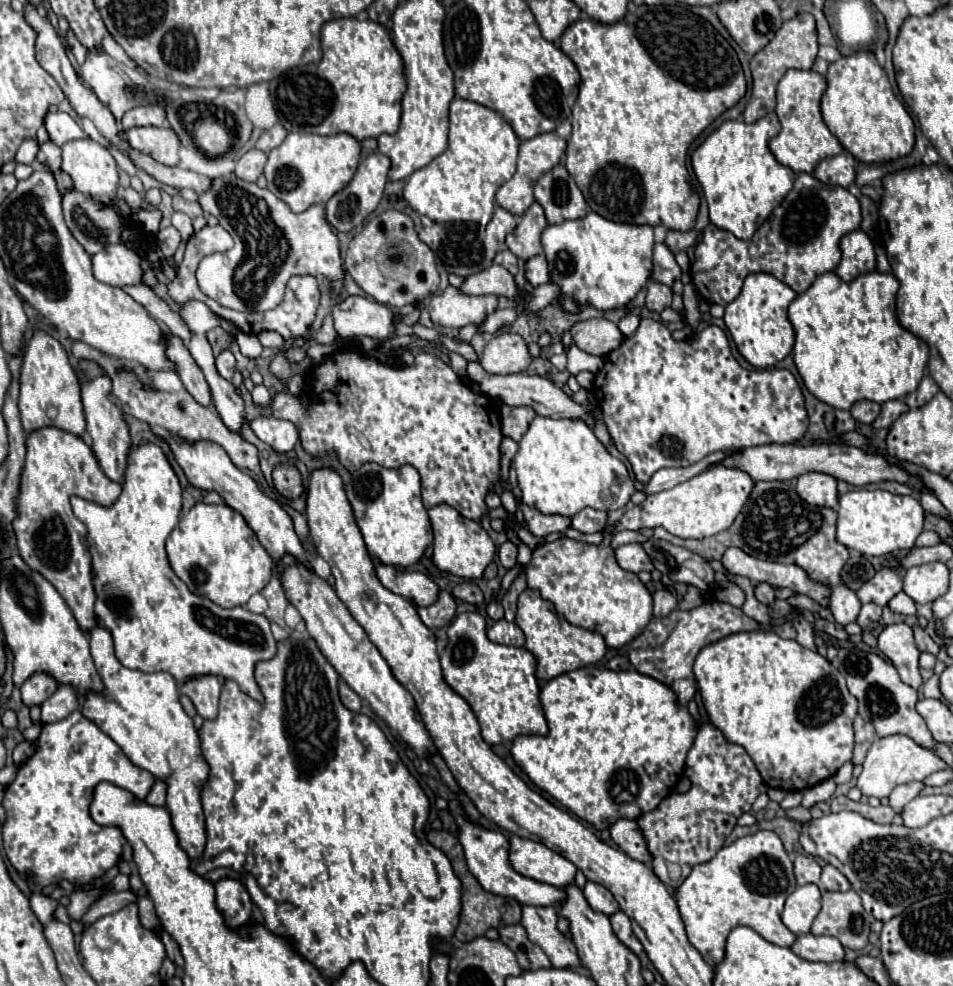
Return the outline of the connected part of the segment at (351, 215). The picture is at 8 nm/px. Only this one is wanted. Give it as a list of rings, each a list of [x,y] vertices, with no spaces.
[[[374,152],[358,164],[358,170],[356,170],[354,178],[350,180],[350,184],[344,186],[340,192],[336,192],[328,202],[324,202],[326,220],[336,232],[350,232],[350,230],[360,228],[364,224],[364,220],[376,210],[376,206],[380,204],[382,194],[384,194],[388,170],[390,170],[390,160],[384,154]]]

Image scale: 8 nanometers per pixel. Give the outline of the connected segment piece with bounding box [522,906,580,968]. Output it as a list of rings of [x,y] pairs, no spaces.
[[[524,906],[522,926],[528,932],[530,942],[538,944],[550,958],[554,968],[576,968],[580,958],[576,946],[556,928],[558,916],[552,906]]]

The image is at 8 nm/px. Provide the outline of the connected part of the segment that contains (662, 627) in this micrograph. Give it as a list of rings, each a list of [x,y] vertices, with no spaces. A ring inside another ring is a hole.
[[[706,600],[698,608],[674,610],[670,616],[652,622],[644,630],[644,634],[638,638],[638,642],[630,648],[628,656],[630,656],[632,666],[640,674],[646,674],[666,684],[670,690],[676,692],[678,704],[686,706],[696,692],[696,680],[692,676],[692,666],[694,666],[694,658],[698,656],[698,652],[704,646],[718,642],[730,634],[752,632],[752,630],[758,630],[758,624],[752,618],[748,618],[740,608]]]

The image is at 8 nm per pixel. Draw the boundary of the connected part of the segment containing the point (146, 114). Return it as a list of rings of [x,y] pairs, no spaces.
[[[156,104],[132,108],[122,118],[124,128],[132,128],[132,126],[162,126],[164,122],[166,122],[166,110],[162,106],[156,106]]]

